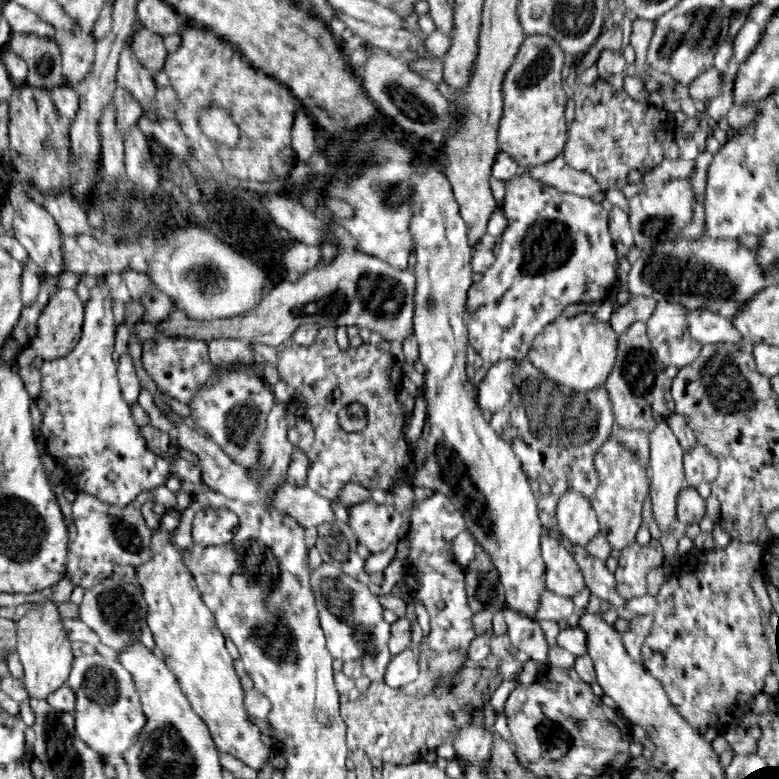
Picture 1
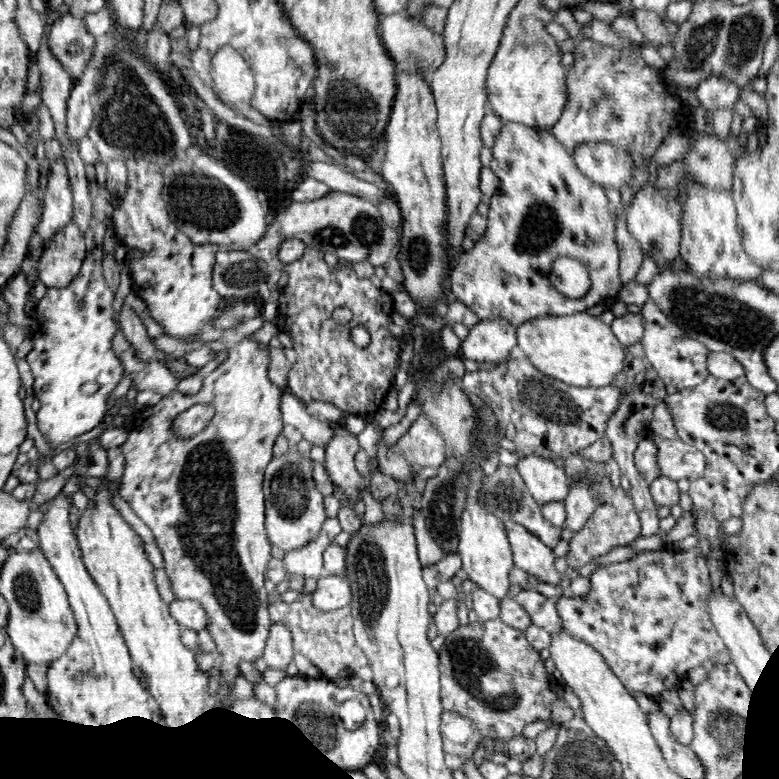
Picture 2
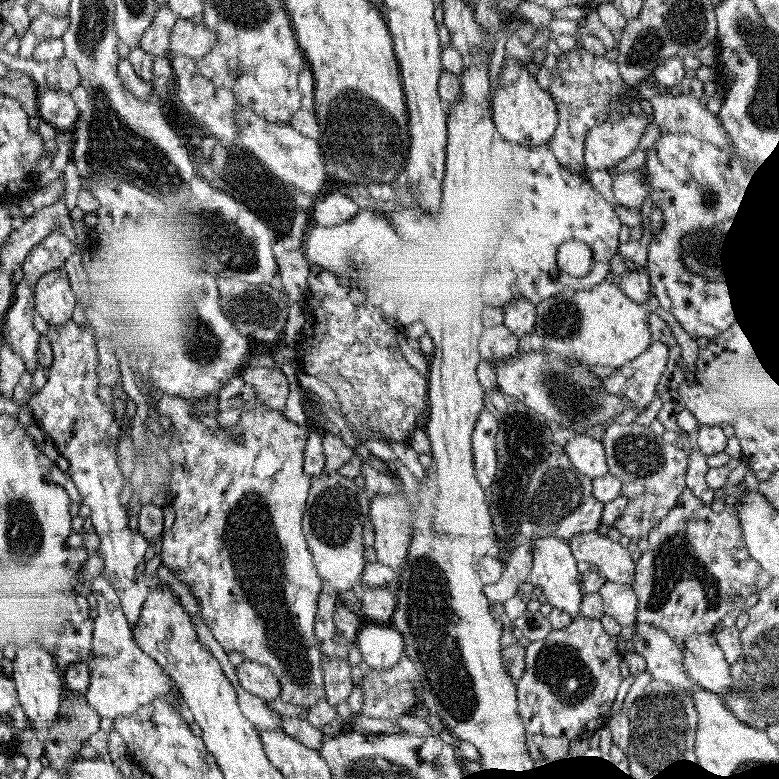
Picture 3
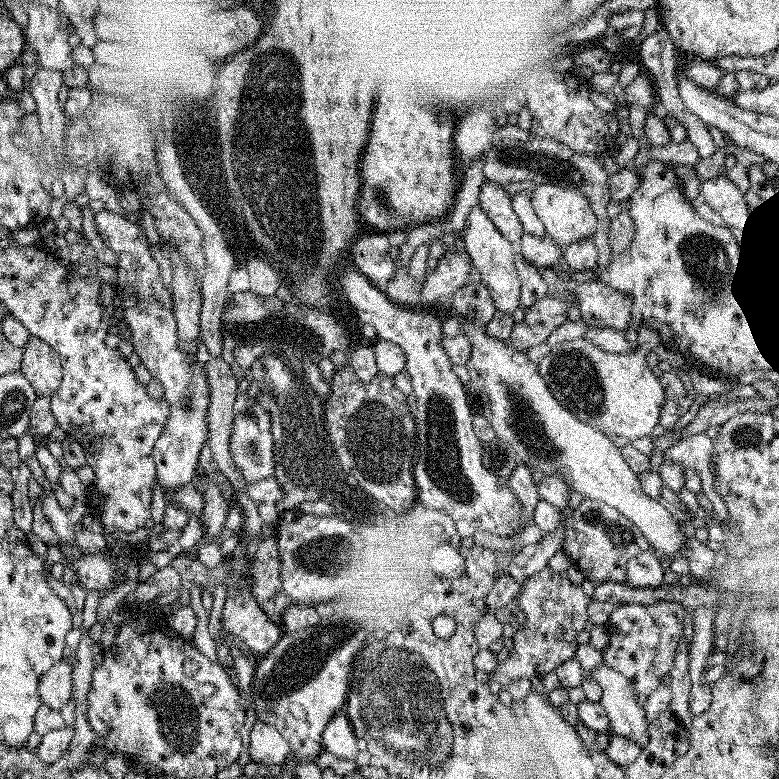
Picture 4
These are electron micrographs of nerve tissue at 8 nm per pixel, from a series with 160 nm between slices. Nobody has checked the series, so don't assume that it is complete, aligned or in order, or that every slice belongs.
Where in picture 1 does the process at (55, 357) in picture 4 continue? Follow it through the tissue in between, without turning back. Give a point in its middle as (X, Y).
(60, 326)

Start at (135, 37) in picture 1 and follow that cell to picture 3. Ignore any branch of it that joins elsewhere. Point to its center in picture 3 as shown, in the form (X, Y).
(193, 40)

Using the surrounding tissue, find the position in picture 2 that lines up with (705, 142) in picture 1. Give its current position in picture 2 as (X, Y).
(734, 145)

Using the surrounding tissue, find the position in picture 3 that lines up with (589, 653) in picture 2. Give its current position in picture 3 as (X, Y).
(649, 620)

